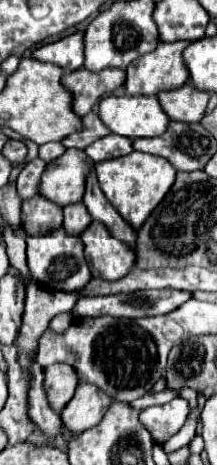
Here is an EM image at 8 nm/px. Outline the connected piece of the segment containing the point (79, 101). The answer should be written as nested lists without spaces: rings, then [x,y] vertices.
[[[85,68],[75,72],[65,72],[61,84],[73,96],[73,112],[81,118],[93,110],[97,100],[105,94],[115,92],[125,82],[125,70],[101,70],[101,74],[93,74]]]

